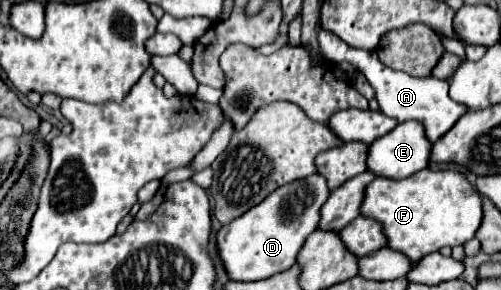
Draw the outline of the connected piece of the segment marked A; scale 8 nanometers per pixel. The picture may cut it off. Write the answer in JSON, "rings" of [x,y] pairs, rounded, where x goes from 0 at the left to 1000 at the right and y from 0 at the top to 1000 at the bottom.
{"rings":[[[639,100],[635,155],[639,155],[639,176],[647,183],[647,197],[655,210],[667,210],[667,217],[691,210],[729,259],[735,283],[749,307],[749,341],[766,397],[790,410],[794,424],[806,424],[806,417],[818,417],[818,410],[838,417],[846,431],[854,486],[862,486],[862,493],[874,486],[934,383],[926,362],[918,362],[918,355],[910,355],[894,334],[894,286],[890,279],[878,279],[878,272],[866,272],[866,266],[834,272],[834,266],[818,266],[802,245],[786,245],[786,238],[766,231],[758,217],[750,176],[703,169],[683,134],[675,134],[667,114],[659,114],[651,100]]]}

